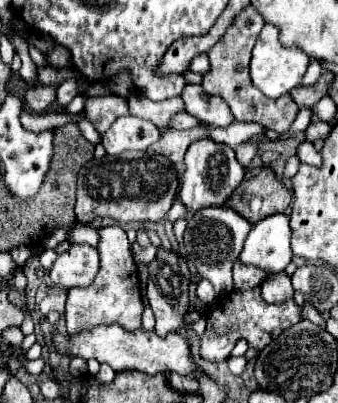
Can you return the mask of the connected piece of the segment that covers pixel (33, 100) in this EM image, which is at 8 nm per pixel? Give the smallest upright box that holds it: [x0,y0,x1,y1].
[24,85,58,113]

